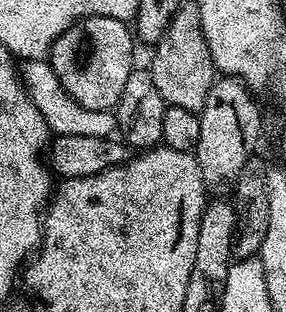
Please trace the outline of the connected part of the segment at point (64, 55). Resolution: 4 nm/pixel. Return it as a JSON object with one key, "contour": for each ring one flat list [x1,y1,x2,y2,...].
{"contour":[[91,16,69,26,52,43,52,72,66,94,74,98,74,102,86,106,86,110,107,112,115,109,116,103,120,101,122,86,126,86,126,78,130,78,134,71,132,44,134,45,134,32,125,21]]}

